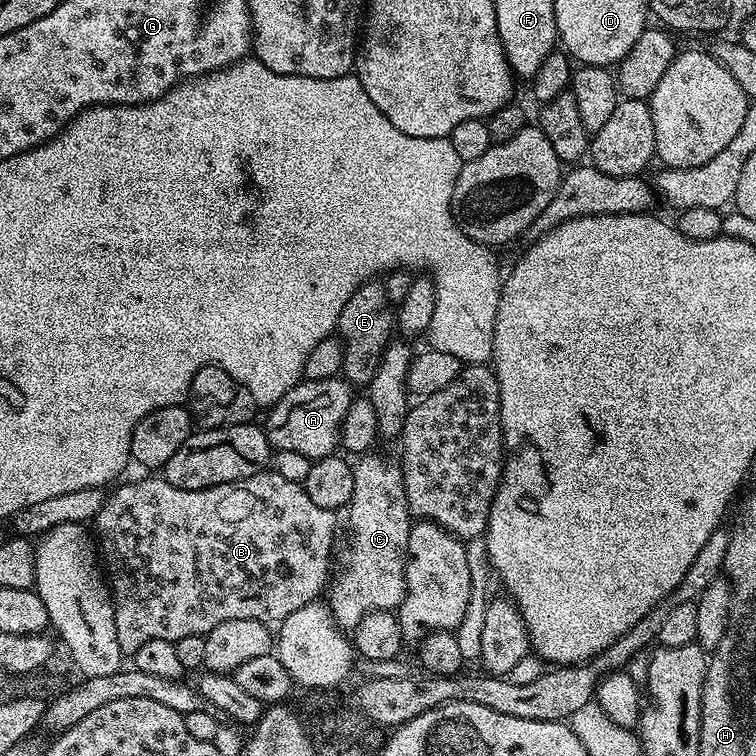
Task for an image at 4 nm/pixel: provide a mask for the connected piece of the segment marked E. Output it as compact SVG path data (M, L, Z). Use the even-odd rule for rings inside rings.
M376 278L358 286L358 290L354 290L354 294L350 294L350 302L346 302L346 306L342 306L342 314L338 318L336 327L339 339L344 341L344 370L342 376L349 384L367 386L374 378L384 348L393 339L393 308L394 306L388 300L383 283Z

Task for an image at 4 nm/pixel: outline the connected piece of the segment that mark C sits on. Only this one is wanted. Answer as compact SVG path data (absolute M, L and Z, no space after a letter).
M373 450L361 455L360 465L357 463L353 467L354 494L346 509L348 528L352 531L348 565L341 570L336 581L331 581L326 592L326 605L344 630L355 630L358 622L371 612L399 609L406 590L404 560L408 556L408 539L414 517L408 508L403 467L399 463L387 464L378 452Z

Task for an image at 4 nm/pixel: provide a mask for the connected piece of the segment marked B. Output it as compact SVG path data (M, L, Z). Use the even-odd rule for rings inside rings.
M271 470L259 472L238 482L210 486L206 490L178 490L162 478L136 480L133 484L122 485L113 496L111 493L105 499L94 521L96 527L94 536L98 541L98 552L102 557L107 581L111 585L118 645L122 652L124 654L136 652L138 646L143 646L145 642L154 642L154 638L175 642L191 636L205 637L210 630L214 630L214 626L222 626L222 622L231 622L234 618L254 618L258 622L272 626L286 619L299 607L315 601L325 591L326 581L329 579L328 555L332 552L332 539L336 536L336 516L337 513L333 509L314 506L303 484L289 482L287 478L282 478L282 474Z

